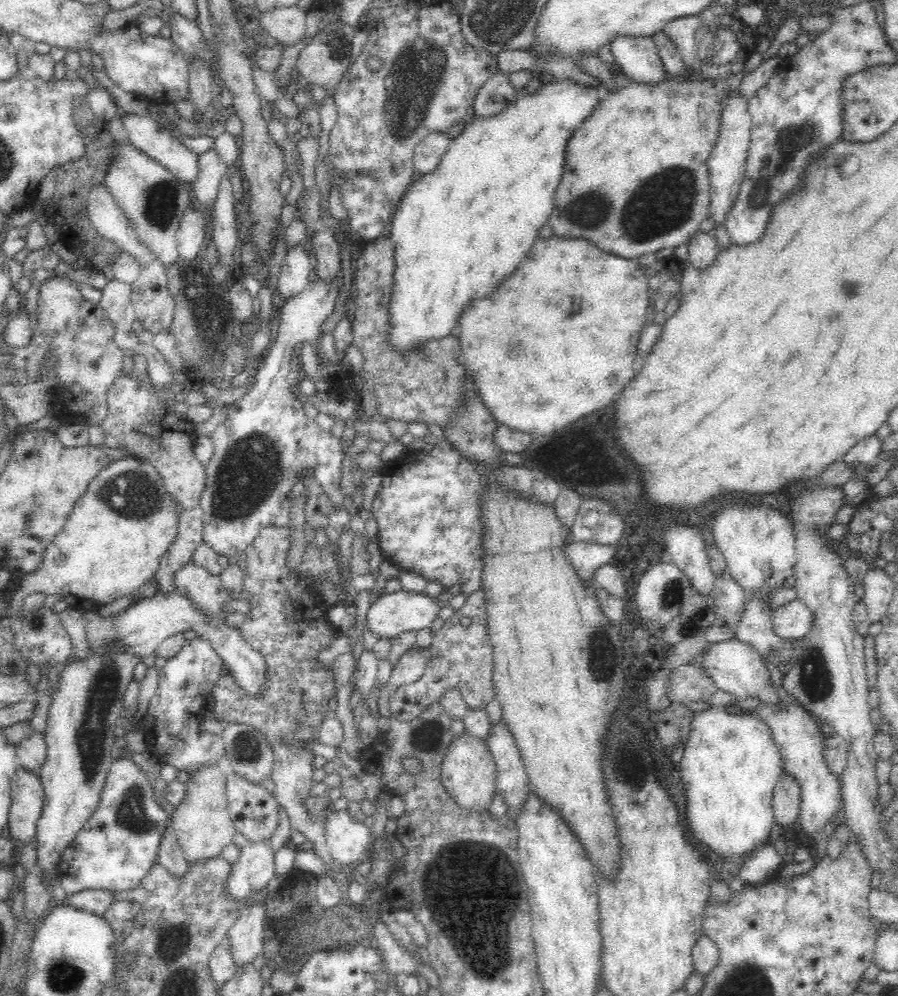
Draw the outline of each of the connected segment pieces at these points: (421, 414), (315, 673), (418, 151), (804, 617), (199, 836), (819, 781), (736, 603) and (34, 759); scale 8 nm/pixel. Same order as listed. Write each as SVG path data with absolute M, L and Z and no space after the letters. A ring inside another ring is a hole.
M388 233L380 235L374 241L365 242L354 260L353 265L353 293L356 299L353 301L352 312L352 335L353 343L362 353L362 368L358 371L358 381L360 386L355 386L353 376L343 377L335 381L332 385L334 395L346 399L350 398L356 403L364 394L373 396L375 400L375 414L377 417L383 416L387 419L396 419L406 423L410 421L424 421L426 424L432 423L438 426L445 425L447 418L454 410L458 402L457 396L461 394L462 379L466 378L467 369L464 369L462 362L462 350L457 335L450 335L439 339L425 340L421 345L409 349L398 349L390 341L390 330L392 330L391 316L391 294L392 287L395 286L396 246Z
M266 526L258 536L243 550L242 556L237 560L238 566L243 572L240 598L250 602L250 610L245 613L242 624L238 626L241 637L262 658L265 658L265 679L258 694L253 695L244 690L230 669L223 666L219 670L219 677L211 688L214 696L215 717L223 723L236 722L252 726L260 731L274 754L274 764L270 771L269 780L274 783L274 799L288 814L292 828L306 836L307 845L316 852L331 868L332 872L340 872L345 868L336 865L330 857L328 845L325 841L323 823L314 819L306 810L305 801L309 797L310 788L314 785L312 775L314 769L321 763L314 751L310 750L310 744L318 741L319 731L324 720L331 715L334 709L334 674L318 660L320 652L330 648L339 637L336 625L330 621L329 608L324 603L324 594L320 594L318 586L326 584L332 586L338 603L335 605L346 606L351 602L352 592L344 580L341 568L341 559L337 547L326 541L324 546L309 545L304 549L302 562L292 570L288 562L292 544L292 530L290 526Z
M432 130L416 146L413 156L416 174L426 174L434 170L448 148L450 138L444 131Z
M798 598L773 610L773 631L784 640L802 638L813 621L810 609Z
M219 766L204 767L189 775L185 797L171 814L171 826L186 861L194 866L221 856L236 830L227 810L226 776Z
M794 698L768 701L754 707L757 715L772 730L773 738L782 756L783 769L790 772L800 784L801 805L799 810L800 828L808 838L818 842L818 834L842 806L841 780L825 763L823 749L826 737L822 734L821 723L814 714Z
M727 566L715 577L712 590L716 593L716 618L721 618L736 630L746 590L738 579L734 579Z
M32 729L28 736L24 736L14 746L17 766L33 770L36 775L39 775L47 754L45 734L40 734L40 732Z

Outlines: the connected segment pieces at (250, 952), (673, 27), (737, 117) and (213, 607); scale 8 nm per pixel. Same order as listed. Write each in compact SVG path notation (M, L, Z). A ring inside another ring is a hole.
M263 904L249 905L227 932L235 972L250 966L263 949Z
M699 15L682 17L669 22L663 32L674 41L678 52L681 54L685 69L697 76L701 72L702 65L706 64L697 57L695 45L696 29L704 24Z
M736 90L732 94L732 98L726 102L726 108L722 112L718 142L708 158L710 171L709 217L716 228L725 226L726 218L738 200L740 186L746 177L747 152L751 139L750 125L751 114L747 107L747 100L744 100Z
M190 560L173 574L174 588L186 591L199 607L210 613L224 613L229 594L224 590L218 575L212 575L206 568Z

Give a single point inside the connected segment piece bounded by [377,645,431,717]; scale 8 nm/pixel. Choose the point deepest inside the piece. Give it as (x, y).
(409, 667)

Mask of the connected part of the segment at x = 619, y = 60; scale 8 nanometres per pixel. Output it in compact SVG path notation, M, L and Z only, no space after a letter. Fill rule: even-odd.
M622 34L610 38L615 64L630 80L658 82L669 78L651 36Z

